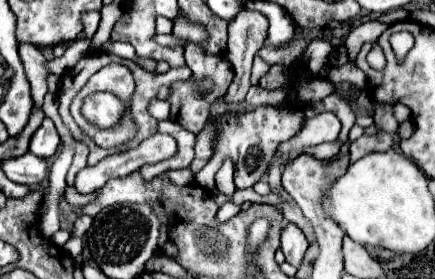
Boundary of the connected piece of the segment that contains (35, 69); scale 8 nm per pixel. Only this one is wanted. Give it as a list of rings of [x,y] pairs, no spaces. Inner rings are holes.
[[[20,42],[18,46],[18,54],[20,54],[20,60],[24,64],[24,70],[26,70],[26,78],[30,82],[30,90],[32,90],[32,100],[34,100],[34,106],[42,106],[42,100],[44,100],[44,94],[48,92],[46,88],[46,76],[48,76],[48,70],[44,68],[44,54],[40,52],[38,46],[30,44],[30,42]]]

